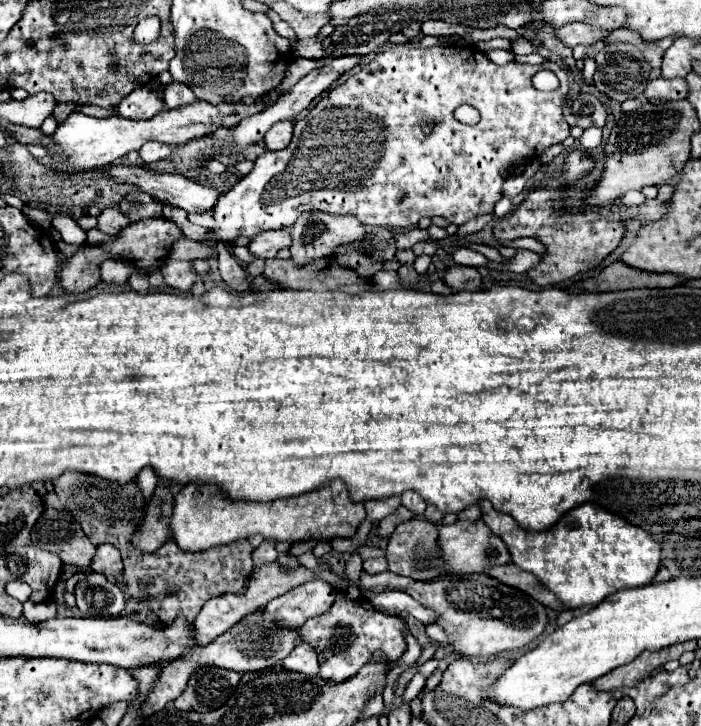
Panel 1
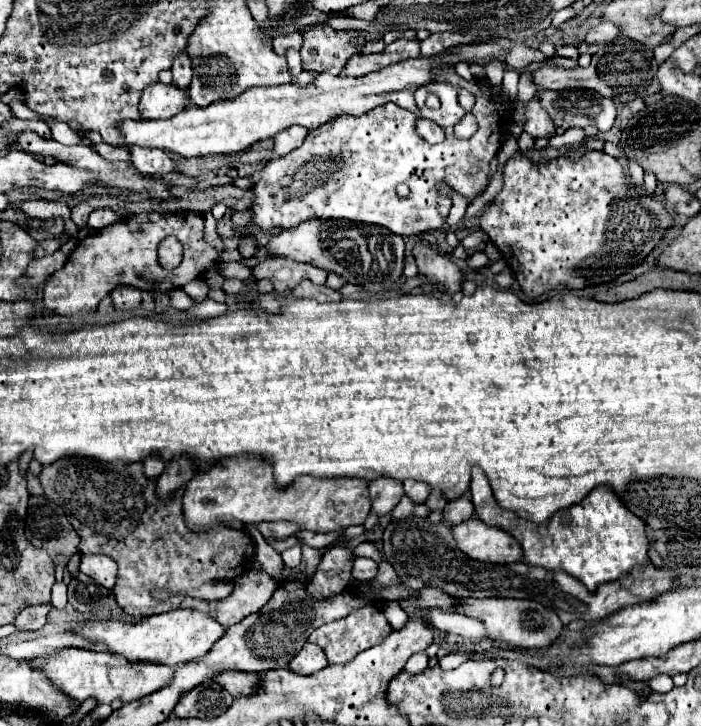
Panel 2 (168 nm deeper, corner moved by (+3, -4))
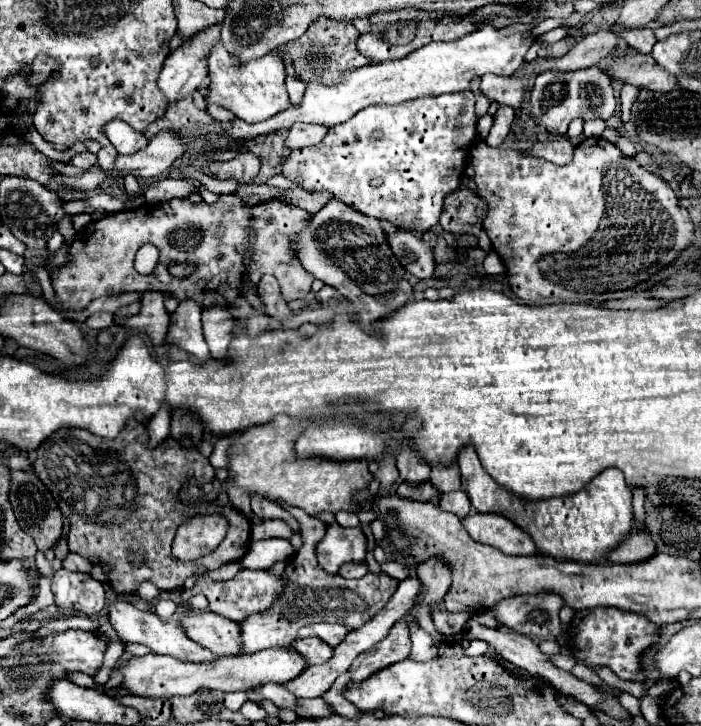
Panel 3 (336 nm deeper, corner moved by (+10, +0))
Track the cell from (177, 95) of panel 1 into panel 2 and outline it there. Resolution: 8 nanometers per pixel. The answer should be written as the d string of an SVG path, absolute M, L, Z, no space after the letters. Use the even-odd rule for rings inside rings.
M181 52L181 54L173 60L173 66L171 66L173 84L175 84L179 90L187 90L189 80L191 80L191 76L193 76L191 60L189 60L189 56L185 56L185 54L187 54L187 52Z

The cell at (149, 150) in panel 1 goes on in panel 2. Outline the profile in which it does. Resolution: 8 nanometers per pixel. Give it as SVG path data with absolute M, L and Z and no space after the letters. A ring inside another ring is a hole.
M129 148L131 152L131 162L141 174L149 176L163 176L173 170L173 160L165 150L159 148Z

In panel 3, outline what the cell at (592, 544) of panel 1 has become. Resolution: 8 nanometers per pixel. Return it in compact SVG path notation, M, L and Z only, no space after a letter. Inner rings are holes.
M474 446L460 448L456 458L462 472L462 490L468 494L472 506L478 512L496 512L510 518L534 538L542 554L594 562L598 556L606 556L610 548L614 548L632 528L632 490L618 468L606 468L586 488L572 496L556 496L534 502L514 496L514 492L496 484L494 478L482 468Z

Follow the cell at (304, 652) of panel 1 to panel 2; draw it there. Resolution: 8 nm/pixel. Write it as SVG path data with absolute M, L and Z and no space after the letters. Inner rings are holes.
M305 644L301 652L289 662L289 670L303 676L311 676L313 672L319 672L325 666L327 666L327 658L317 644Z

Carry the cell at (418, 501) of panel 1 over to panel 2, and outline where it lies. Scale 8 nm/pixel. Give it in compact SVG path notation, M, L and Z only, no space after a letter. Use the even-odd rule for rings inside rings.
M405 480L405 494L415 502L415 504L423 504L429 498L431 488L425 482L417 482L417 480Z

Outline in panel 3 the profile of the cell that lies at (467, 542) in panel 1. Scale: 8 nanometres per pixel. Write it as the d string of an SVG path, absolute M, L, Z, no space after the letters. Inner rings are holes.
M472 512L470 516L466 516L466 520L462 520L462 524L476 542L498 548L504 554L538 554L534 540L530 540L526 532L522 532L518 526L514 526L514 522L506 520L504 516Z

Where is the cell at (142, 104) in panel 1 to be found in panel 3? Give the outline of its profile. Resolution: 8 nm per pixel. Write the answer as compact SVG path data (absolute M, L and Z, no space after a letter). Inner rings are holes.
M222 22L206 28L206 32L198 32L190 44L176 48L168 56L158 78L158 88L170 102L192 94L206 78L206 52L210 52L214 40L220 40L220 30Z

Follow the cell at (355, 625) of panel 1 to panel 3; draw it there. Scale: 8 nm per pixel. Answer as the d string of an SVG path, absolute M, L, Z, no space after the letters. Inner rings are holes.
M308 624L304 628L300 628L298 638L306 638L306 636L318 636L322 638L326 644L330 644L332 648L336 648L348 634L346 626L340 624Z

